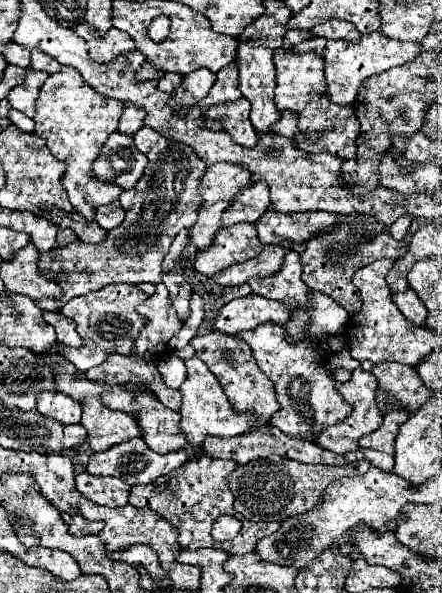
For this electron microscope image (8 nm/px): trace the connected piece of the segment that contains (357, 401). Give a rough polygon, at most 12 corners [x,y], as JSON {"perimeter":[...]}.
{"perimeter":[[355,369],[339,393],[351,417],[327,427],[317,445],[345,455],[381,427],[377,379]]}

